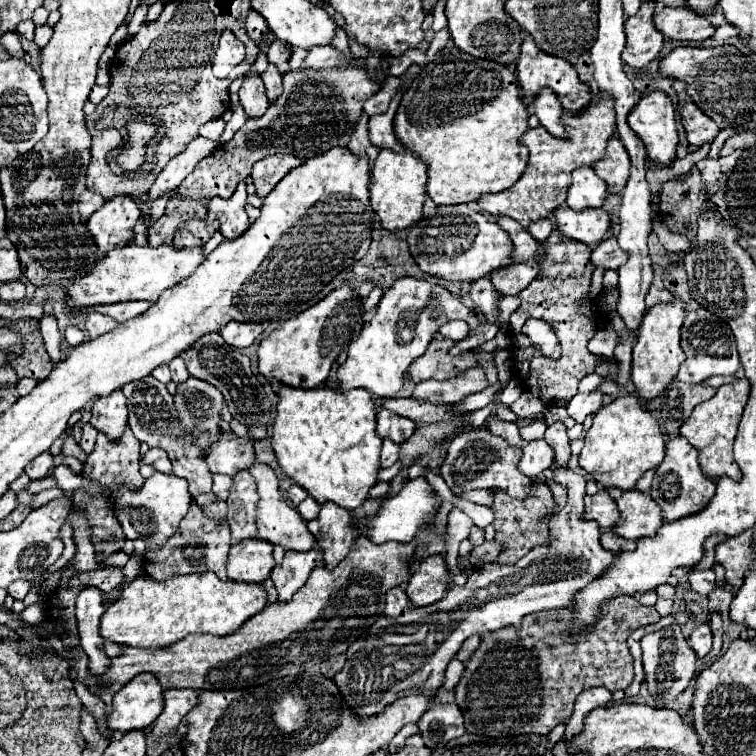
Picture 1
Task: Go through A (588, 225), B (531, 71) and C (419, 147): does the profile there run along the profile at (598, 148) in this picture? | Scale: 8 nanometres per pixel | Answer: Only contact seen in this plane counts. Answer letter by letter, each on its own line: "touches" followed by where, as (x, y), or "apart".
A: touches (557, 208)
B: touches (581, 111)
C: touches (521, 173)

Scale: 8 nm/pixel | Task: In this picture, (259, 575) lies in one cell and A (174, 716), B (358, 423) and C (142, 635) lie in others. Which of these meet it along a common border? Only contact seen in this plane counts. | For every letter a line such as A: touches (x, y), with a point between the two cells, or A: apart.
A: apart
B: apart
C: touches (244, 582)

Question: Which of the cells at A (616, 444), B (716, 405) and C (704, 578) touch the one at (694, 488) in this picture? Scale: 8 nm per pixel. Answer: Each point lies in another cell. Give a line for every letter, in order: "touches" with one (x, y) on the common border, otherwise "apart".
A: touches (665, 454)
B: touches (698, 457)
C: apart

